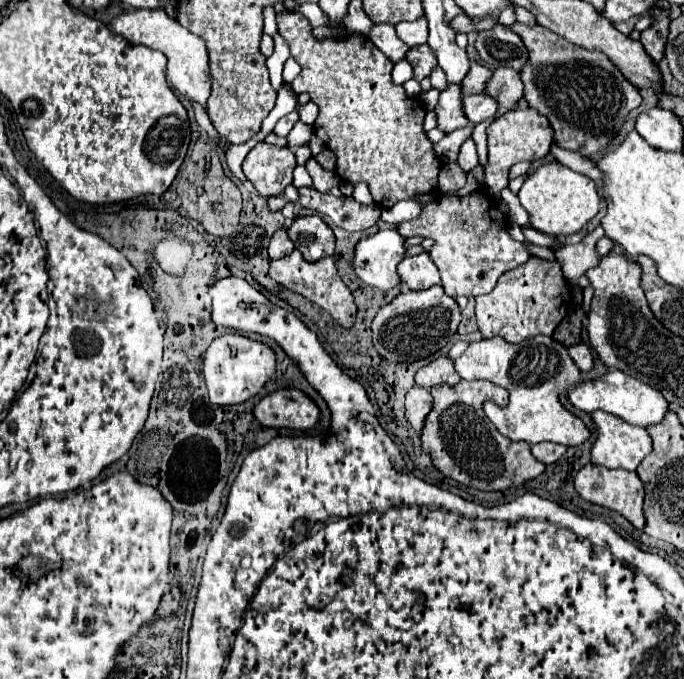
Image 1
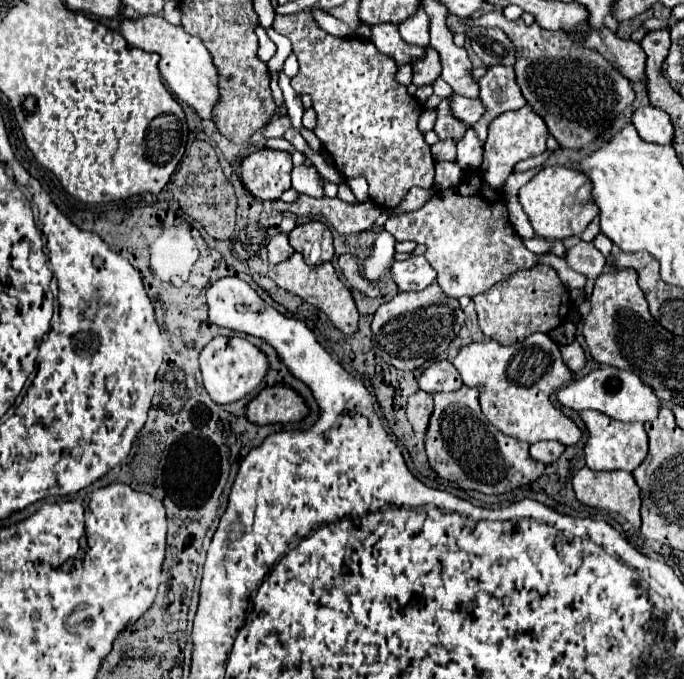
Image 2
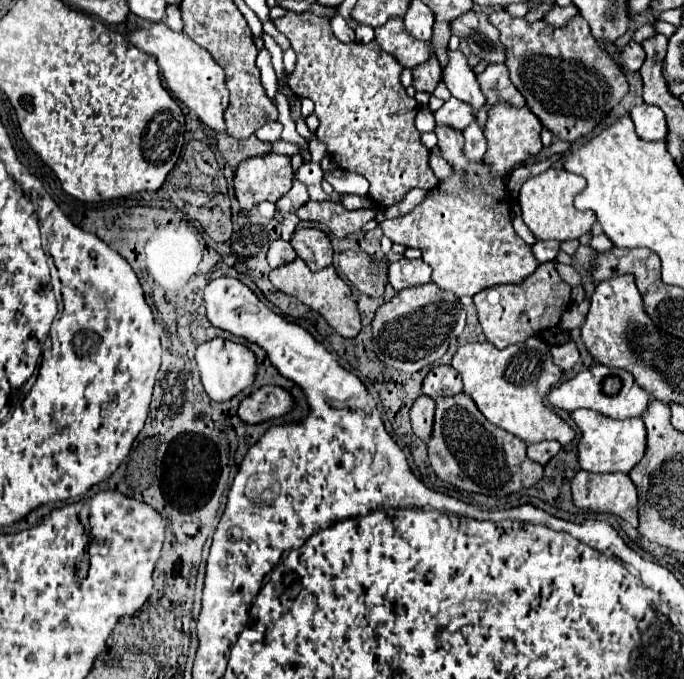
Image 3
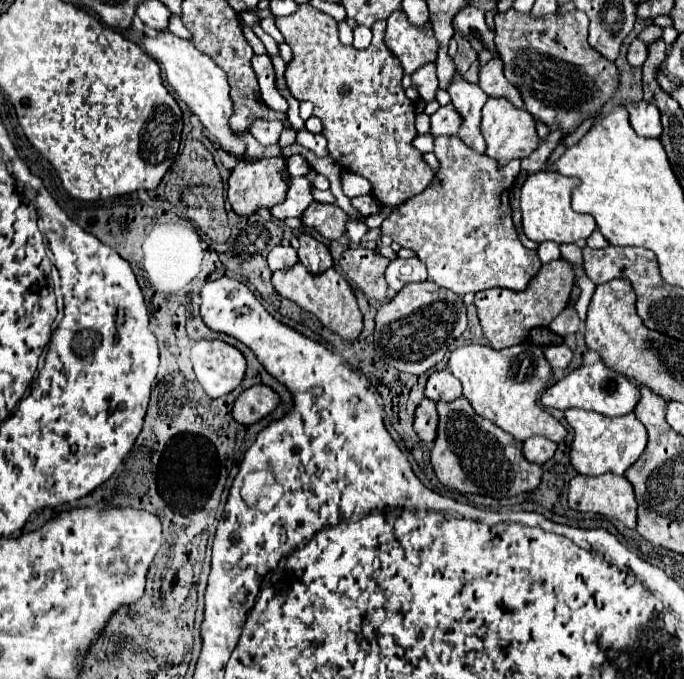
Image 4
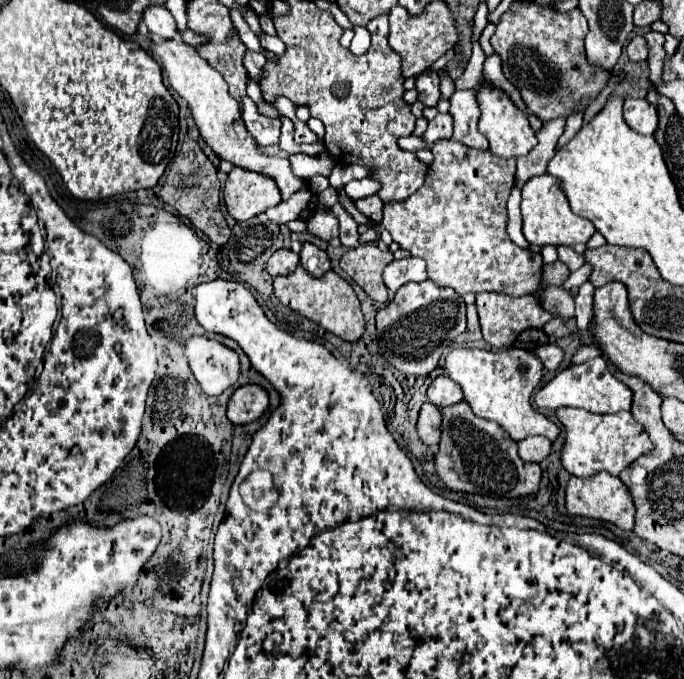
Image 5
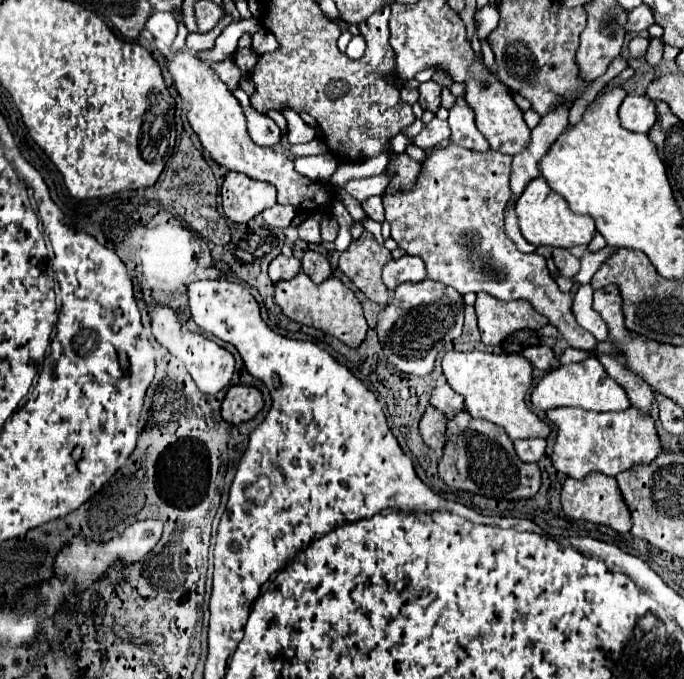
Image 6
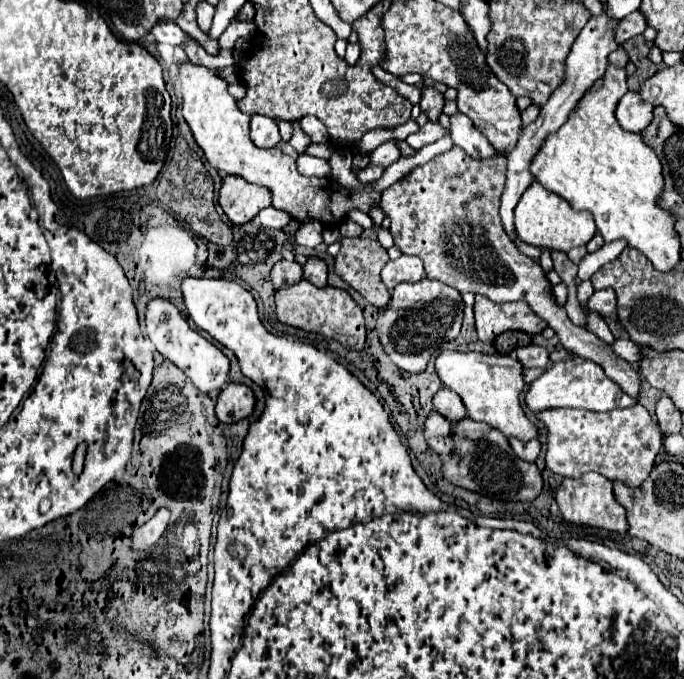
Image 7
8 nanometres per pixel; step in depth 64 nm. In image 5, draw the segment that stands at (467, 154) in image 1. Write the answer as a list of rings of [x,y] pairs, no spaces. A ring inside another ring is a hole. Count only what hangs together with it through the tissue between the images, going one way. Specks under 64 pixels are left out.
[[[456,90],[450,98],[450,114],[454,120],[454,140],[468,148],[488,150],[488,140],[478,132],[480,110],[476,90]]]

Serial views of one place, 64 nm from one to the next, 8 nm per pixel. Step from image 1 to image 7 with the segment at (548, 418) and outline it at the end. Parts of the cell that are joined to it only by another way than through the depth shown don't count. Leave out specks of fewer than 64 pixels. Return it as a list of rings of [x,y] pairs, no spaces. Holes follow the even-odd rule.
[[[444,350],[436,362],[434,362],[436,374],[442,380],[446,388],[456,392],[466,410],[468,416],[476,422],[486,422],[488,426],[500,430],[504,436],[514,436],[518,440],[530,440],[536,438],[536,426],[524,416],[524,410],[520,406],[520,392],[524,390],[522,380],[522,368],[516,358],[507,354],[480,354],[480,352],[452,352]]]

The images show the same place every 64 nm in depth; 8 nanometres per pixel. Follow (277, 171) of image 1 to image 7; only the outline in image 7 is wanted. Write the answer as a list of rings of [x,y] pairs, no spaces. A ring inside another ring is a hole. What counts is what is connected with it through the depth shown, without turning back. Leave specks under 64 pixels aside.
[[[226,176],[222,180],[218,204],[232,224],[246,224],[262,208],[270,206],[270,196],[268,188],[248,184],[238,176]]]

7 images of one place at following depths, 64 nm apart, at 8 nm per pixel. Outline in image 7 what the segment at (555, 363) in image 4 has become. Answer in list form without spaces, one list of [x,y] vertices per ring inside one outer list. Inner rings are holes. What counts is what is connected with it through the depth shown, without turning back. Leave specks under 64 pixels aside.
[[[528,344],[516,348],[516,358],[522,362],[523,374],[526,383],[533,382],[548,366],[548,350]],[[532,378],[532,379],[531,379]]]

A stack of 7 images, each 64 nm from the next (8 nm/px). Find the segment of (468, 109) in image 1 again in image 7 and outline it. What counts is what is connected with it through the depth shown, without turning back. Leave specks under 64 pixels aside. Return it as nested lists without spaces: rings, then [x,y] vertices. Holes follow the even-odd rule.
[[[426,122],[424,126],[420,126],[420,130],[418,130],[416,134],[410,134],[410,136],[406,138],[406,142],[410,144],[410,148],[420,150],[422,146],[436,142],[436,140],[442,138],[444,134],[446,134],[446,130],[444,130],[438,122]]]

